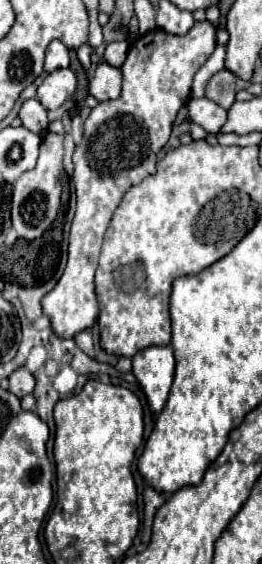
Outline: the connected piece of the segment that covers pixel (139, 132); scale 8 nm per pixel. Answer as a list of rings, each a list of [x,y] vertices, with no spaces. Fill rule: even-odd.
[[[204,19],[196,21],[194,27],[184,35],[176,37],[170,33],[164,33],[162,29],[154,29],[140,37],[126,55],[124,65],[120,67],[122,71],[122,93],[118,99],[112,101],[102,101],[98,103],[86,123],[84,123],[84,139],[74,151],[74,185],[76,185],[76,215],[74,215],[69,234],[68,265],[58,281],[58,285],[42,299],[42,309],[44,315],[50,317],[52,329],[60,337],[74,337],[76,333],[92,327],[98,319],[98,299],[94,291],[94,273],[98,267],[98,255],[102,247],[104,233],[112,221],[112,213],[118,209],[124,193],[132,185],[138,185],[152,173],[156,173],[156,163],[158,163],[158,153],[162,147],[168,143],[172,125],[178,117],[178,111],[188,103],[190,99],[190,87],[194,81],[196,71],[206,63],[206,59],[212,55],[216,47],[216,27]]]

